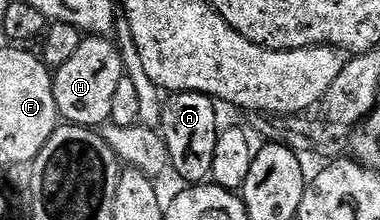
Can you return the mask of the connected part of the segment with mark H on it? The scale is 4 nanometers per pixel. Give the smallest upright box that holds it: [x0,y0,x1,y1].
[54,36,125,128]

